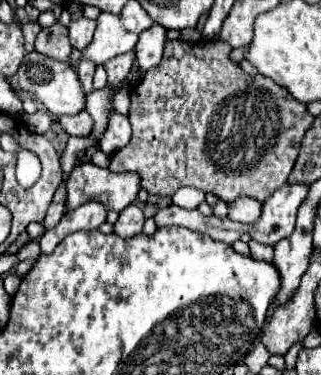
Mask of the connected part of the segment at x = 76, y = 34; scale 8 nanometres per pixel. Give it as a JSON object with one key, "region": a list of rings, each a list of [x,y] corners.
{"region":[[[82,17],[78,21],[72,21],[70,23],[70,43],[72,43],[72,47],[82,51],[92,41],[94,31],[96,31],[96,21],[92,21],[92,19]]]}

